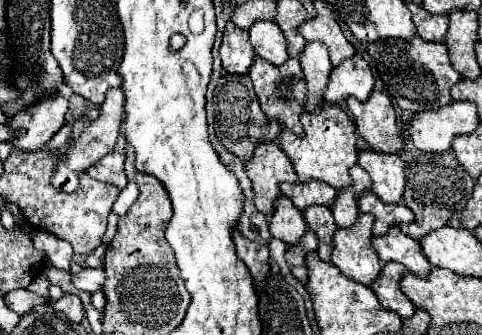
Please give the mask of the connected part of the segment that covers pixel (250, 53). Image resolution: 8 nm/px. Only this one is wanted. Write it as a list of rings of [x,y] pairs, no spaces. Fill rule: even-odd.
[[[231,20],[227,22],[225,32],[223,32],[219,56],[221,56],[223,68],[229,74],[247,74],[249,66],[253,64],[255,50],[249,42],[249,34],[245,30],[237,28]]]

